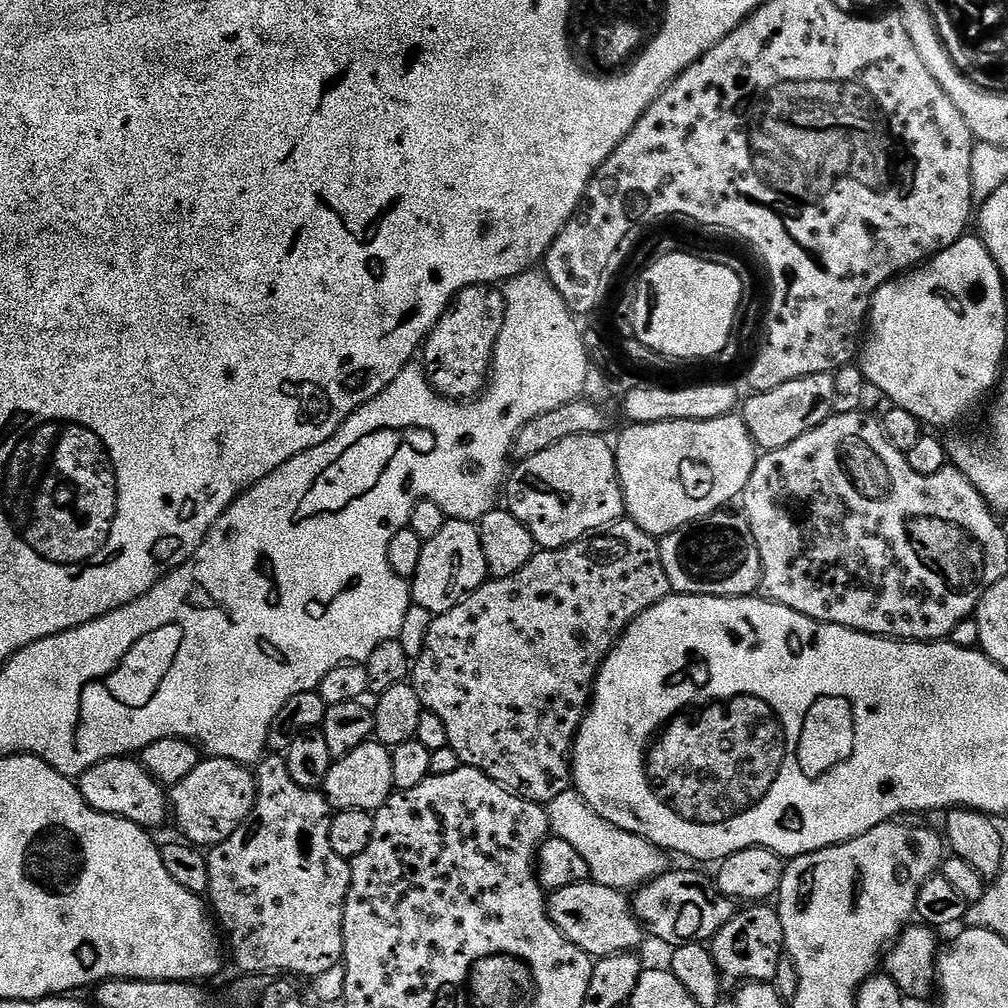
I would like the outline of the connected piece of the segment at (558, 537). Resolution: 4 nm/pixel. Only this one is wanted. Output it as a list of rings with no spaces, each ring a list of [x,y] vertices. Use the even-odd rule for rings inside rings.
[[[603,435],[562,438],[550,450],[519,461],[517,468],[511,469],[506,480],[507,511],[530,530],[541,549],[564,548],[625,515],[616,454],[613,445],[604,439]]]

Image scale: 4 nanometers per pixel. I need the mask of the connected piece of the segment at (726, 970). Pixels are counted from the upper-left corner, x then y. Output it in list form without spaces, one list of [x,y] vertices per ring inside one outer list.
[[[748,906],[737,911],[736,917],[726,922],[726,926],[722,926],[722,930],[712,937],[712,957],[725,981],[775,981],[778,962],[785,955],[784,935],[779,911],[775,907],[768,907],[772,906]]]

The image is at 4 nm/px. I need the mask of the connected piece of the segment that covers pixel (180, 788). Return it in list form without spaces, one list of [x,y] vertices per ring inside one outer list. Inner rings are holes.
[[[204,758],[182,782],[171,785],[170,816],[176,819],[176,828],[187,843],[211,850],[226,842],[256,805],[256,778],[253,769],[226,758]]]

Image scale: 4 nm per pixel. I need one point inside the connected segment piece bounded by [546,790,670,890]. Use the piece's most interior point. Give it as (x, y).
(616, 858)

